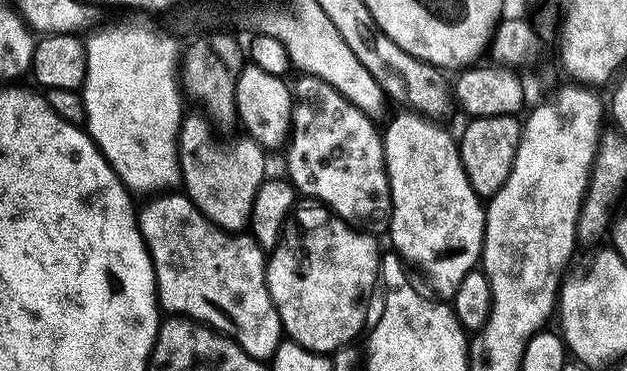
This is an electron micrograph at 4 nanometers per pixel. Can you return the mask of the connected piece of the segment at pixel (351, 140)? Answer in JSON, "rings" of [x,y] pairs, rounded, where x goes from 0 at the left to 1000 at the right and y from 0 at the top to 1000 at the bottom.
{"rings":[[[485,199],[474,216],[472,232],[464,235],[467,278],[466,278],[466,323],[463,332],[463,380],[458,385],[459,394],[459,469],[456,466],[458,488],[464,491],[467,504],[480,526],[493,523],[493,536],[502,539],[506,547],[515,550],[523,558],[525,569],[531,580],[541,582],[550,593],[560,590],[560,577],[576,577],[577,585],[587,588],[595,577],[600,588],[617,590],[622,577],[622,558],[625,550],[625,531],[619,515],[619,466],[612,450],[612,394],[609,385],[608,358],[603,353],[600,340],[589,310],[581,307],[565,280],[558,280],[558,270],[552,270],[544,259],[537,243],[533,240],[520,216],[514,210],[504,210],[499,199]]]}

